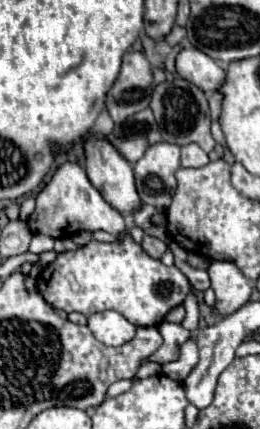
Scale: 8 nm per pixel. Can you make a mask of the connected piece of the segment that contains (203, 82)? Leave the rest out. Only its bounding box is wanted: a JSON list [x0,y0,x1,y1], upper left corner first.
[176,48,226,94]

